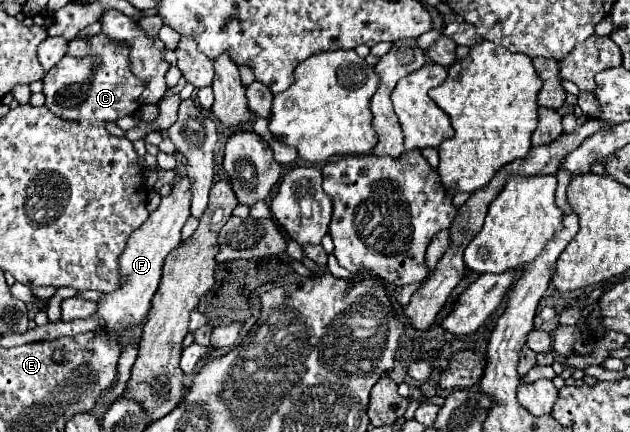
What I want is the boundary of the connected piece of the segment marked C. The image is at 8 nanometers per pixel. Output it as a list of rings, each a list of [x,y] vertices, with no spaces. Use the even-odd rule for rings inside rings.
[[[104,33],[94,37],[76,37],[68,43],[66,55],[56,67],[52,67],[44,83],[46,107],[68,121],[118,121],[126,115],[134,115],[140,109],[140,93],[144,81],[140,81],[132,69],[128,69],[128,47],[108,41]]]

